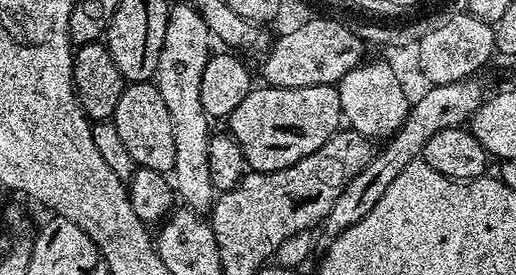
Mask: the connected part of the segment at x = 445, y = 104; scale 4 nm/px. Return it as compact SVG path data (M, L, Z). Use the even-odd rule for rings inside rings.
M472 78L448 84L432 84L419 101L416 99L412 103L403 125L376 151L369 166L365 166L365 170L361 170L361 174L357 174L357 178L353 178L353 182L349 182L349 186L341 190L337 202L333 202L333 210L323 219L321 231L317 236L320 249L326 250L341 233L349 230L349 226L361 222L361 218L365 218L365 214L369 214L369 210L373 210L373 206L381 202L385 190L389 190L389 185L397 179L397 174L401 174L405 166L422 157L425 142L429 142L433 134L446 128L466 125L470 121L471 115L483 105L485 99L485 91L483 92L482 86L477 81L478 79Z

